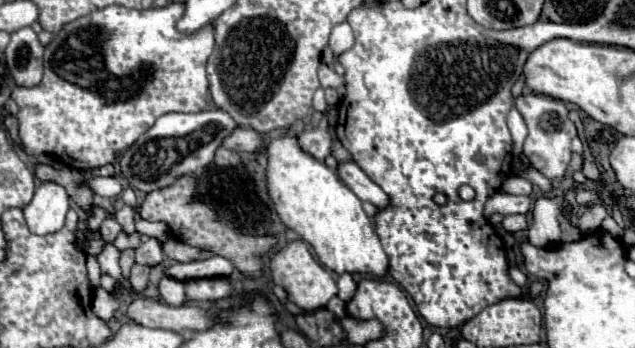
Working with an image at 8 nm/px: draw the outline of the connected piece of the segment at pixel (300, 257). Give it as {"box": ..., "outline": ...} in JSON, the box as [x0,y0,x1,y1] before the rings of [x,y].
{"box":[270,240,338,310],"outline":[[[304,240],[288,242],[282,250],[274,252],[274,256],[270,260],[270,272],[272,272],[274,284],[282,286],[288,292],[288,300],[298,304],[300,308],[306,308],[306,310],[324,308],[326,302],[338,294],[336,280],[332,278],[332,274],[324,266],[320,266],[314,260],[314,256],[310,254],[310,248]]]}

